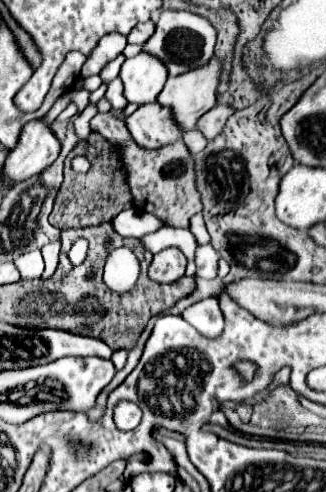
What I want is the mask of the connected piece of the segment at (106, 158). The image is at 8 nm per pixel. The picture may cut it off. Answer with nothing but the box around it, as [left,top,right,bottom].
[49,132,133,230]

